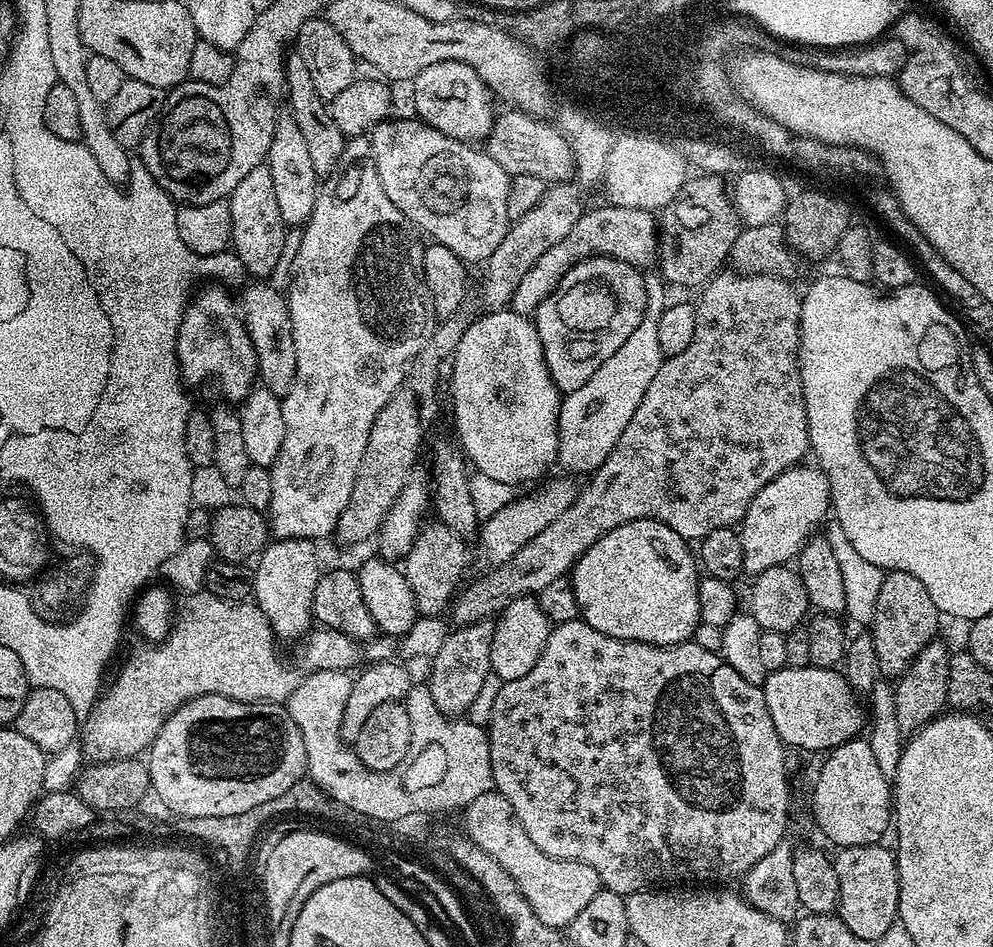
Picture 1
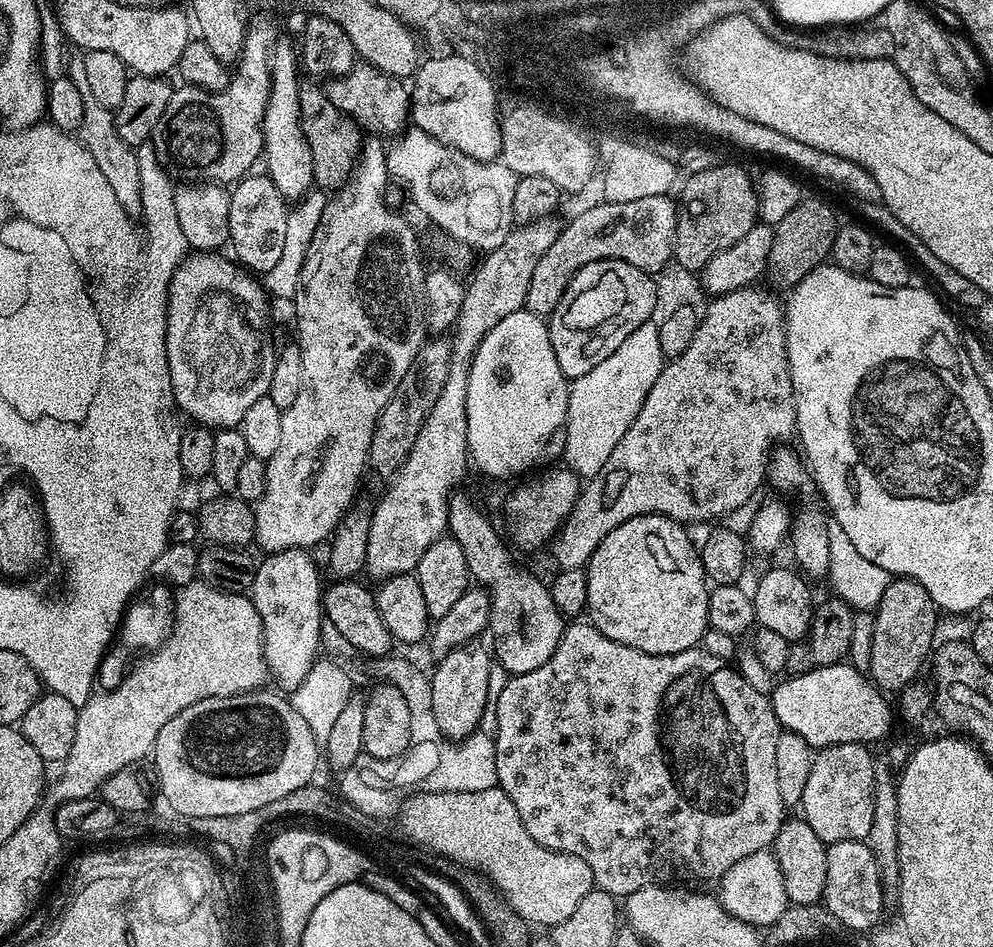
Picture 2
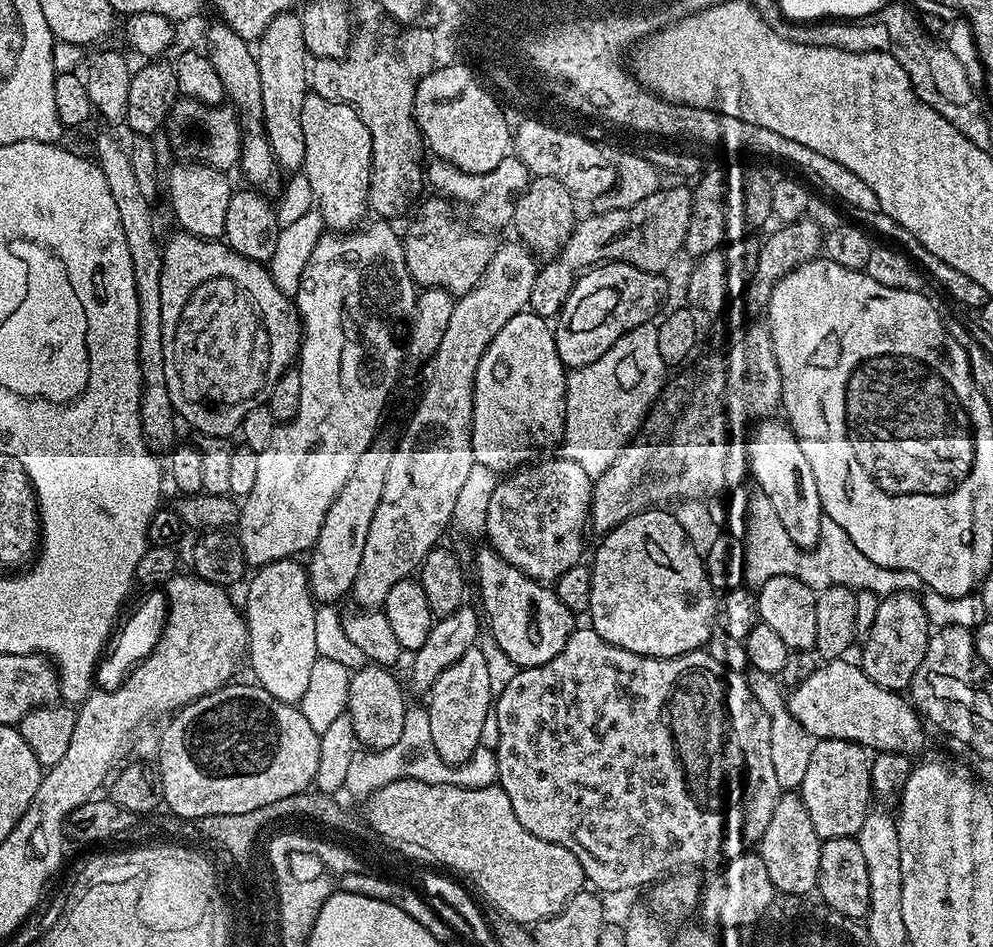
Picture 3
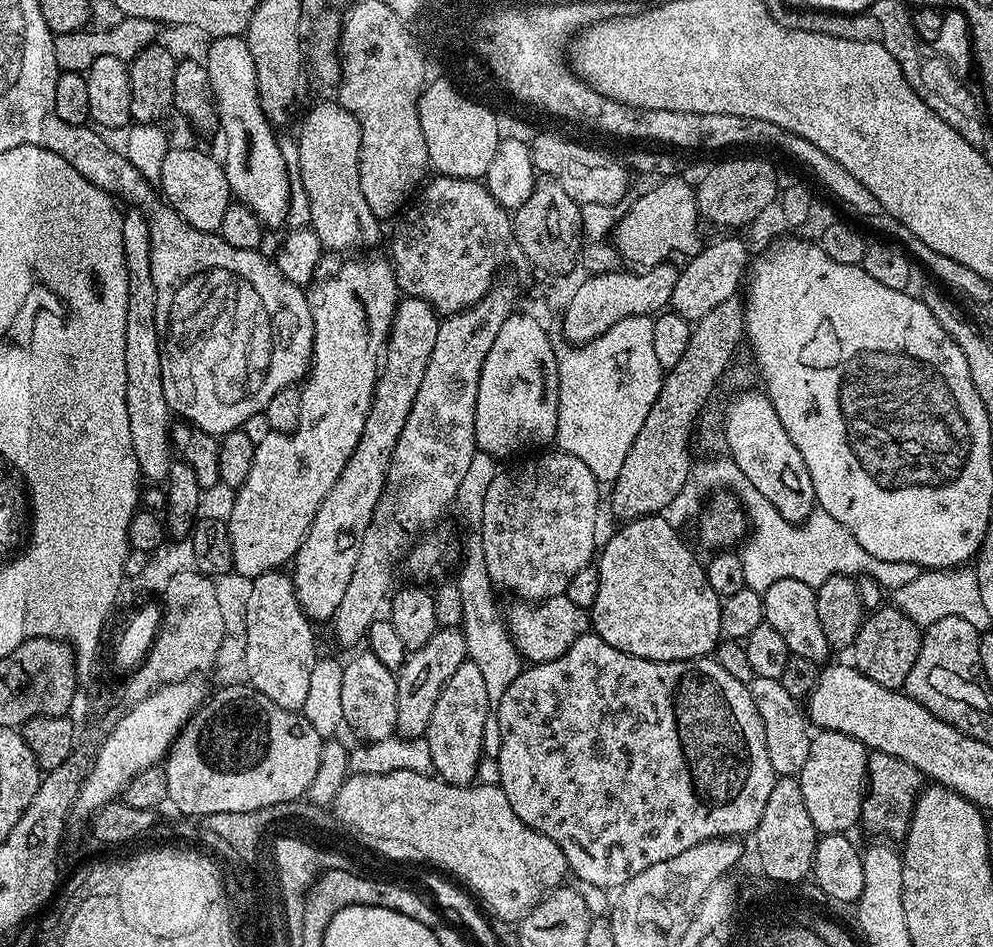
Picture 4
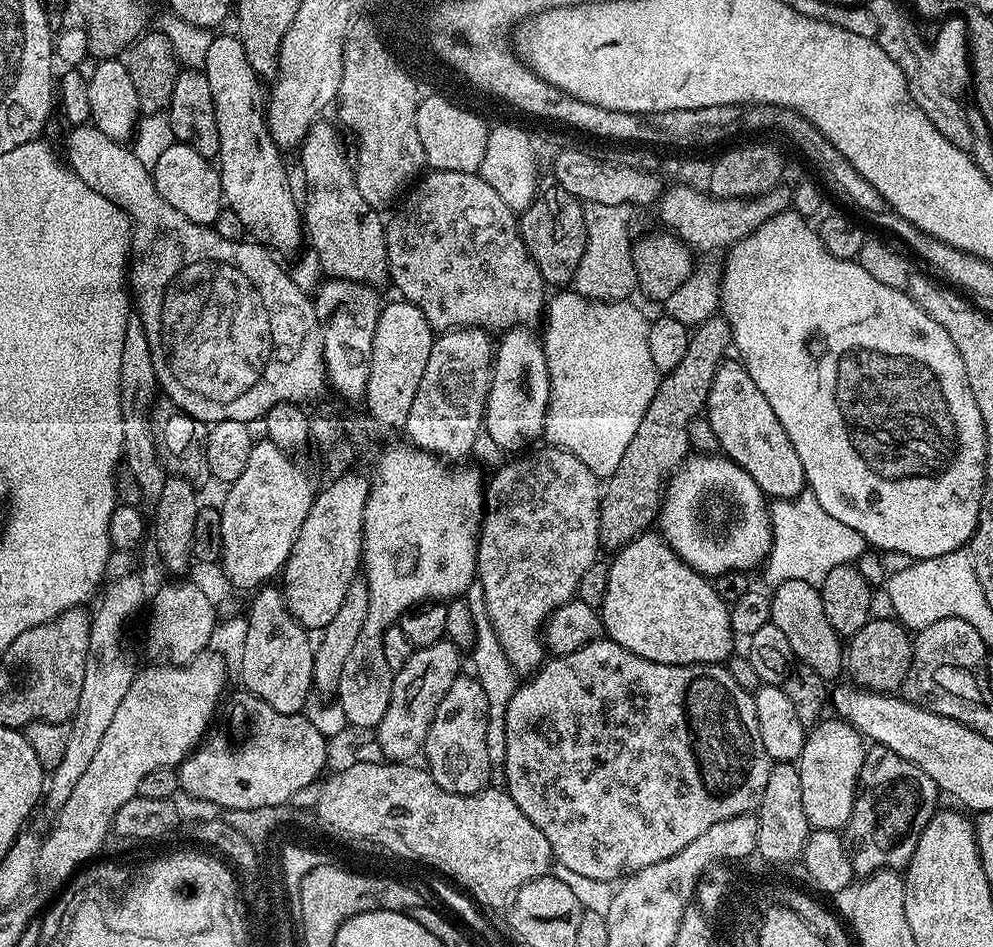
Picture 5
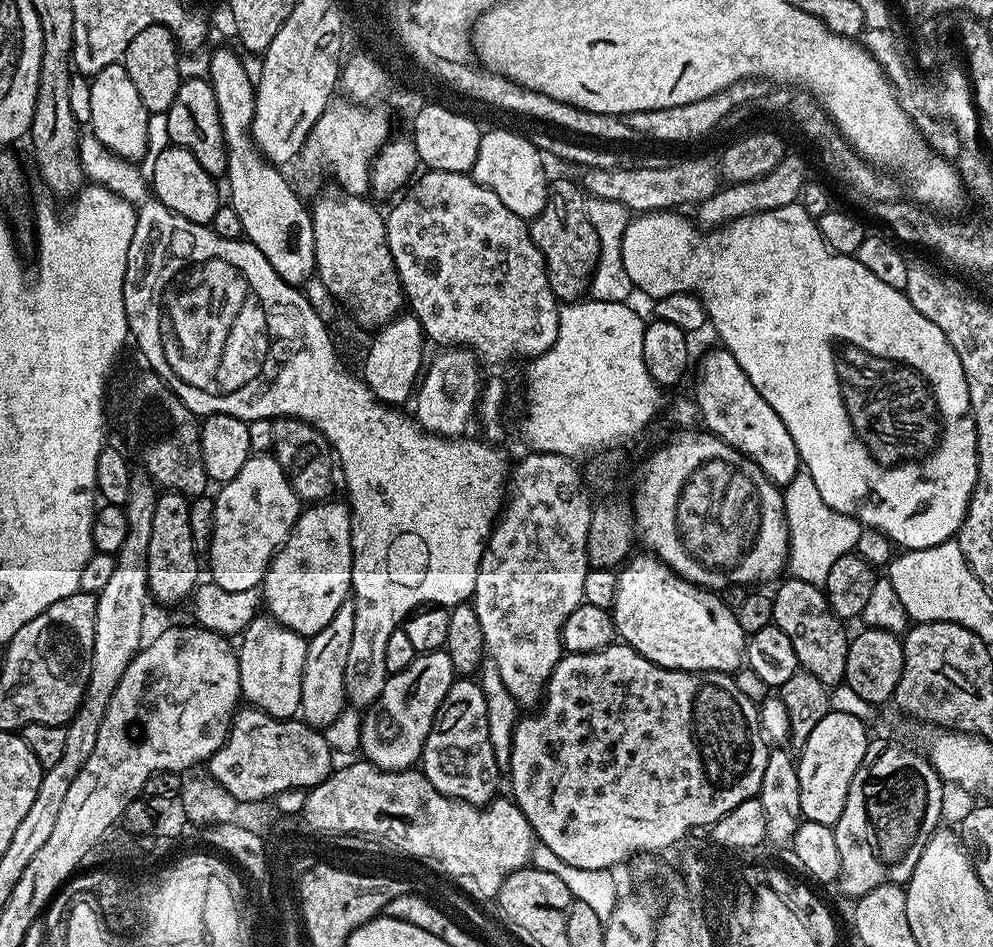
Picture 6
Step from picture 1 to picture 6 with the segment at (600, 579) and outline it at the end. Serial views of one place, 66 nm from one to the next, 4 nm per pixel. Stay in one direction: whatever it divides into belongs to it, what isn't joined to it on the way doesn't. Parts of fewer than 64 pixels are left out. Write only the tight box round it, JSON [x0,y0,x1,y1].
[611,554,746,673]

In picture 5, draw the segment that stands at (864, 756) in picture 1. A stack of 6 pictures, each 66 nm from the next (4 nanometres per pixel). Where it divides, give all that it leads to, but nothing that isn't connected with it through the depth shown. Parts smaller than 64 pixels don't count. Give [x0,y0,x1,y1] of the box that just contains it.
[798,719,866,832]

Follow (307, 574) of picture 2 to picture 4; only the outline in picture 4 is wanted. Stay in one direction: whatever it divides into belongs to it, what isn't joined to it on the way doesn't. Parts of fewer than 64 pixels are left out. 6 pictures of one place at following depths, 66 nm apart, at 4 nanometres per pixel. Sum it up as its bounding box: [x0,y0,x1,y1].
[244,570,318,713]

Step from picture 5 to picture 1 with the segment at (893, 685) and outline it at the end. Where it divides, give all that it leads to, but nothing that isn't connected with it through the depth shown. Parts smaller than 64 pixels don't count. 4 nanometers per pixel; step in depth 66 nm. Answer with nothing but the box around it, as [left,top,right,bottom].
[870,572,942,678]

